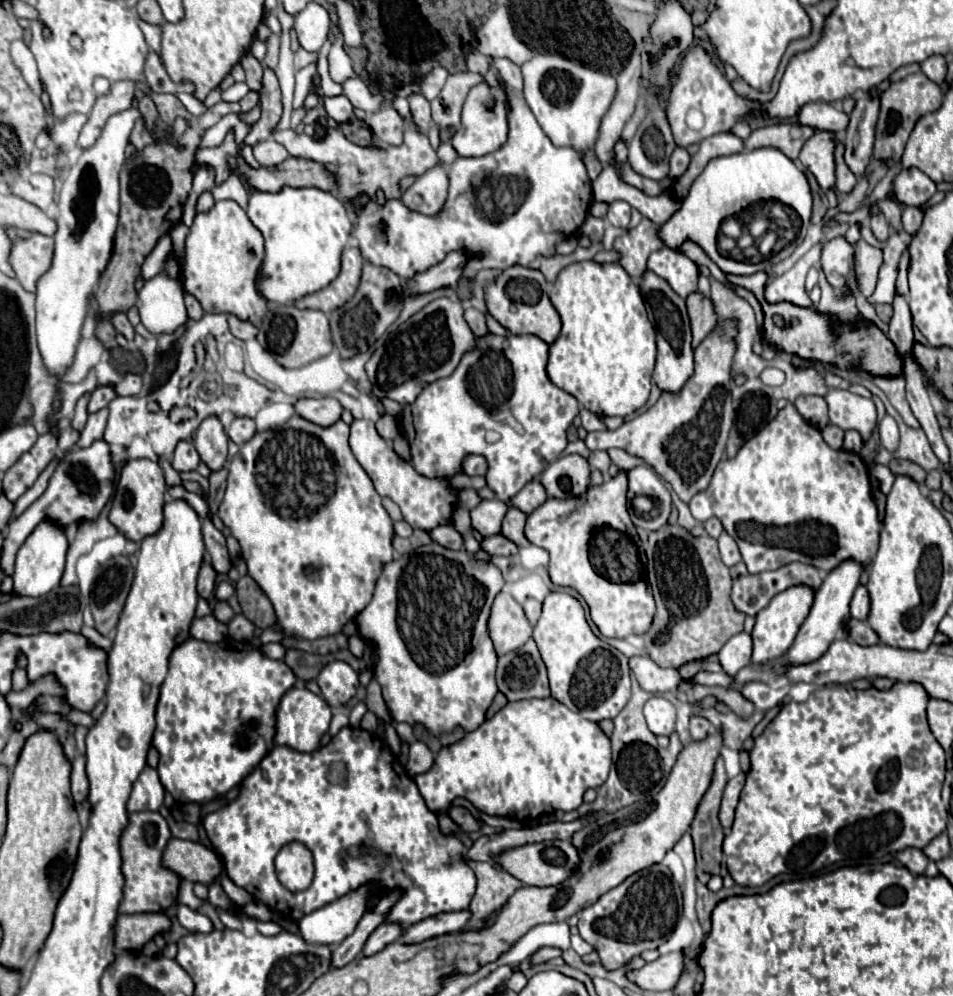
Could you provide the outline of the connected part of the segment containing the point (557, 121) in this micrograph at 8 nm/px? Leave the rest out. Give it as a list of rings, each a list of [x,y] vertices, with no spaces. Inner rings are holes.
[[[535,54],[527,64],[521,66],[521,70],[523,70],[523,78],[525,78],[523,94],[525,94],[525,100],[531,108],[531,112],[535,114],[541,130],[549,136],[549,140],[555,146],[569,146],[569,148],[581,150],[588,176],[591,180],[595,180],[599,176],[599,172],[603,170],[603,166],[595,160],[593,144],[597,140],[599,122],[613,100],[615,78],[611,74],[575,64],[567,58],[563,58],[561,54]],[[551,76],[553,78],[563,76],[563,78],[567,78],[567,84],[557,84],[555,92],[545,94],[545,82]]]

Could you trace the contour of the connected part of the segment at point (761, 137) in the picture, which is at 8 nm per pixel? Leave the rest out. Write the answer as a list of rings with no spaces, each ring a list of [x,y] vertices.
[[[777,122],[751,132],[751,136],[743,142],[745,150],[755,150],[763,146],[779,148],[787,158],[797,160],[801,146],[811,136],[813,128],[797,124],[797,122]]]

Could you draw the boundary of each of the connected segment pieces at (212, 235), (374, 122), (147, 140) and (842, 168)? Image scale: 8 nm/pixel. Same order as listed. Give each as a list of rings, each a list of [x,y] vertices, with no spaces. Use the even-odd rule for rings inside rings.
[[[219,200],[219,202],[215,202],[215,206],[209,212],[195,216],[191,232],[187,234],[187,240],[185,240],[185,256],[181,260],[177,260],[175,254],[169,254],[169,258],[165,260],[163,274],[177,282],[181,278],[185,292],[199,300],[199,304],[203,306],[203,312],[235,314],[239,320],[245,320],[245,322],[251,322],[257,326],[265,318],[267,304],[269,304],[263,298],[263,294],[257,290],[257,274],[259,274],[263,256],[265,256],[263,234],[251,224],[245,210],[233,200]]]
[[[385,106],[379,112],[371,114],[371,118],[367,118],[375,140],[391,144],[391,146],[399,146],[403,144],[403,134],[405,134],[405,118],[393,108],[393,106]]]
[[[137,120],[137,124],[135,124],[135,128],[133,128],[133,132],[131,132],[131,144],[135,146],[135,150],[137,152],[141,152],[145,146],[149,146],[153,140],[151,140],[151,136],[149,136],[149,132],[145,130],[145,126],[143,126],[143,122],[141,120]]]
[[[839,144],[837,150],[835,150],[835,160],[837,160],[837,182],[835,182],[835,188],[837,188],[837,192],[847,194],[847,192],[851,192],[853,186],[857,184],[857,178],[855,178],[855,174],[845,166],[841,154],[843,154],[843,148],[841,148],[841,144]]]

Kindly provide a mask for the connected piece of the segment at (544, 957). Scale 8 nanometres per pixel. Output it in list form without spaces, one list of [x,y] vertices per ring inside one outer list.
[[[547,946],[547,948],[541,948],[541,950],[533,956],[533,962],[535,962],[535,964],[539,964],[539,962],[549,962],[549,960],[553,960],[553,958],[559,958],[561,954],[563,954],[563,950]]]

